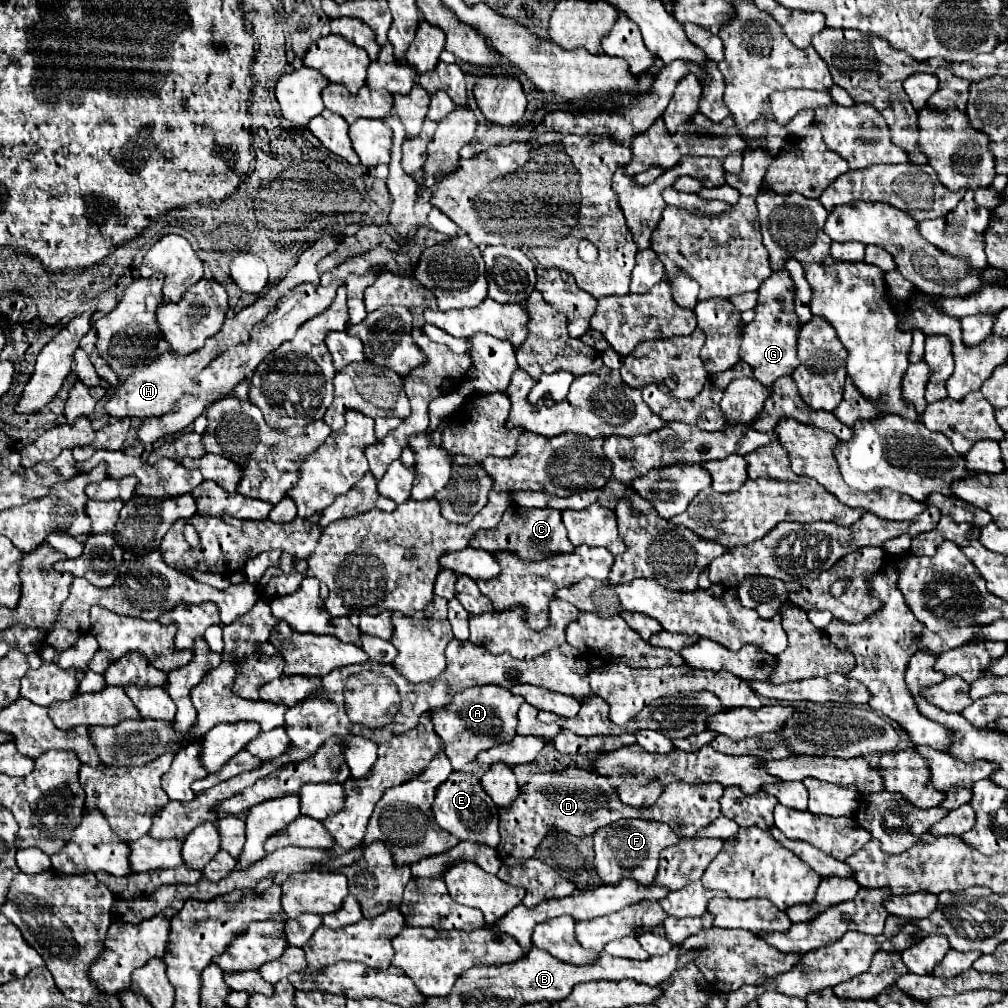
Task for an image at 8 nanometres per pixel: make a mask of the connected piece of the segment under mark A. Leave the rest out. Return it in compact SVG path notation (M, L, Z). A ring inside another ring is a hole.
M482 686L470 688L454 696L454 702L442 710L434 710L434 730L444 742L444 752L452 762L452 768L458 772L468 762L476 758L478 752L488 750L492 746L510 742L516 734L518 724L518 708L526 700L518 694L512 694L508 688L502 686Z

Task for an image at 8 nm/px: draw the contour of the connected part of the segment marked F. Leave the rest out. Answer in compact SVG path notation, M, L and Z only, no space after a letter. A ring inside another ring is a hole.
M650 820L614 822L610 826L604 826L602 830L596 830L592 836L594 836L594 852L596 852L594 868L604 884L618 884L624 878L636 880L638 884L644 886L652 884L654 874L658 872L660 850L678 842L670 826L662 822L650 822Z

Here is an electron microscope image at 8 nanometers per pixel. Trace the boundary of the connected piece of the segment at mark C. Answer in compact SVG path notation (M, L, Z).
M510 504L502 522L494 530L480 530L472 540L470 546L484 548L490 554L498 552L514 552L524 562L542 562L552 554L568 554L574 552L572 542L566 538L566 528L562 522L562 514L554 508L522 508L518 504Z

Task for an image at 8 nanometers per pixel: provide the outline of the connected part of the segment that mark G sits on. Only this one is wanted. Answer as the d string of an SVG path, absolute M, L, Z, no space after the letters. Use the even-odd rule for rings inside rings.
M786 268L776 270L760 284L754 312L754 320L742 330L740 358L750 364L754 378L758 378L764 386L772 386L778 378L790 376L798 367L796 345L800 327L794 308L794 280Z

